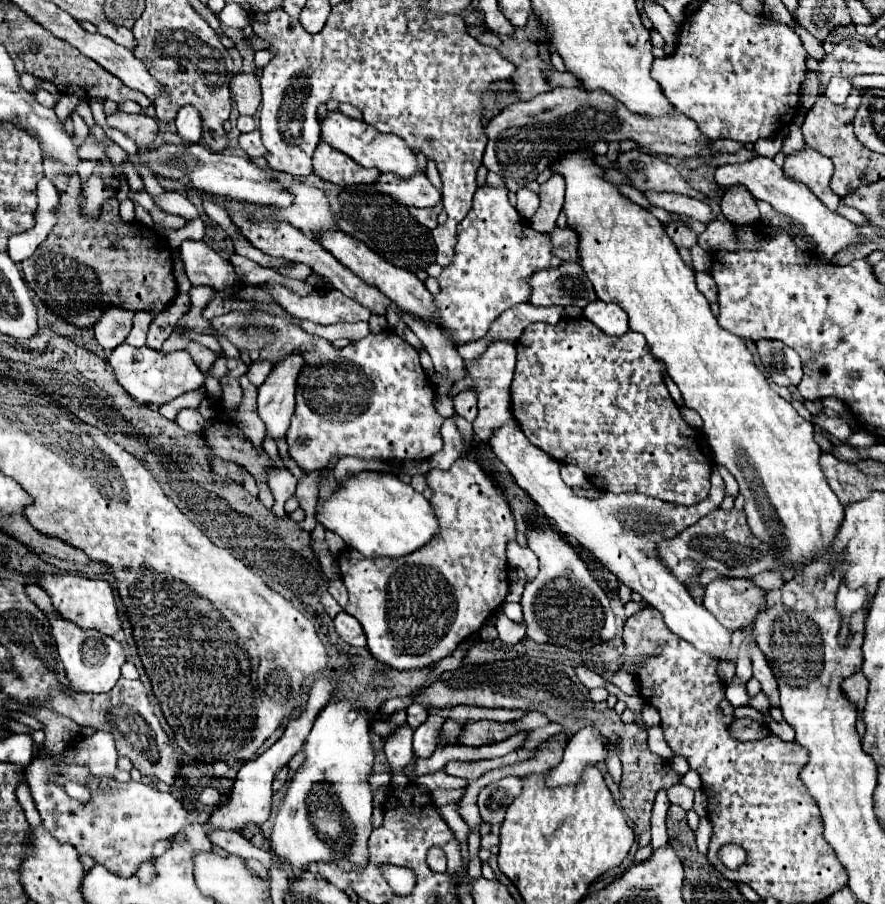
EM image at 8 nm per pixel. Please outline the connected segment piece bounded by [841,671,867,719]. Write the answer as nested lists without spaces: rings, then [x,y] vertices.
[[[857,671],[851,677],[843,679],[841,691],[849,699],[849,703],[857,707],[859,719],[863,719],[863,709],[865,709],[865,699],[867,699],[867,679],[863,677],[863,673]]]

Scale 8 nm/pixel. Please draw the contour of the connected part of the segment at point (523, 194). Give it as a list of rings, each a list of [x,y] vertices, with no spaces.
[[[523,187],[517,191],[517,205],[515,207],[525,219],[529,219],[539,207],[539,197],[535,193],[531,193],[527,187]]]

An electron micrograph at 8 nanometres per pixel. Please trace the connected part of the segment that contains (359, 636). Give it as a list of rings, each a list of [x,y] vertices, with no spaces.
[[[341,611],[333,621],[335,621],[335,629],[337,629],[339,637],[345,643],[349,643],[353,647],[365,647],[365,631],[353,615],[349,615],[347,611]]]

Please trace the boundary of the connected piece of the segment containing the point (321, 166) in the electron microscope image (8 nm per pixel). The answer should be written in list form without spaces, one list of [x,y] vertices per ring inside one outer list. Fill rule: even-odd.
[[[319,141],[313,155],[313,173],[325,181],[341,187],[351,187],[359,183],[375,183],[379,179],[379,169],[365,169],[357,165],[345,153],[333,149],[329,143]]]

